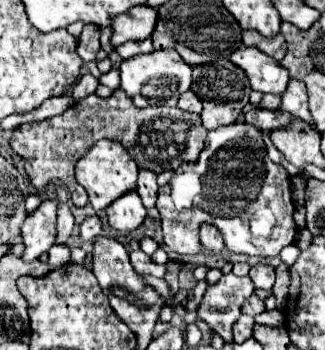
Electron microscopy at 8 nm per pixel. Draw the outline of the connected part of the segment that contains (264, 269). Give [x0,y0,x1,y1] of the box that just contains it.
[249,263,275,291]

